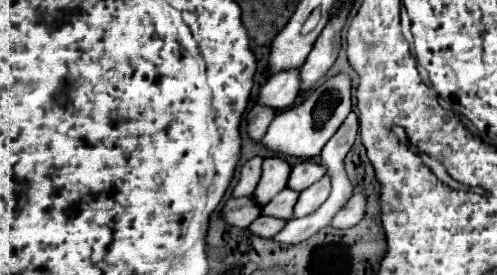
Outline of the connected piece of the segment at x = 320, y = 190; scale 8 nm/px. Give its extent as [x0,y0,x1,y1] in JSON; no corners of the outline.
[294,175,330,217]

